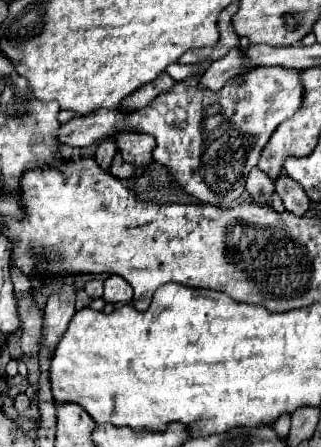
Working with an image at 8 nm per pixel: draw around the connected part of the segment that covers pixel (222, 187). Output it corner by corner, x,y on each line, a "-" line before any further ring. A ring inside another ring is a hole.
255,68
243,76
229,80
219,92
203,90
195,86
199,74
177,82
171,90
159,94
151,104
135,112
99,109
89,116
75,116
61,124
57,130
57,140
69,146
91,146
103,136
113,136
115,130
131,128
155,136
157,148
153,152
155,162
167,168
171,174
171,184
181,188
185,194
197,198
201,204
213,204
217,208
227,208
245,192
245,180
251,168
257,166
263,146
269,142
275,128
291,118
303,100
303,86
299,82
299,70
293,68
-
209,114
219,114
221,126
215,134
201,128
203,118
-
207,152
207,168
201,170

